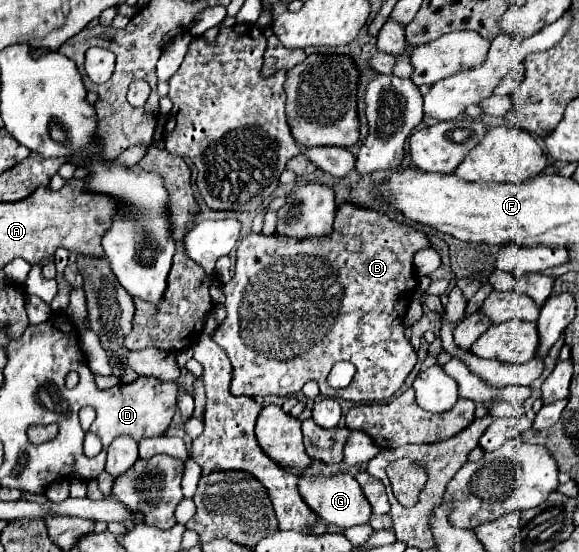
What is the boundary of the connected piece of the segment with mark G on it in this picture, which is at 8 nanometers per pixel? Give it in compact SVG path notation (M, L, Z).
M339 472L331 476L307 476L301 474L297 480L297 488L301 498L315 510L319 518L323 518L329 524L337 524L341 528L351 528L357 524L365 524L371 516L371 506L367 504L367 498L363 496L357 480L351 472Z

